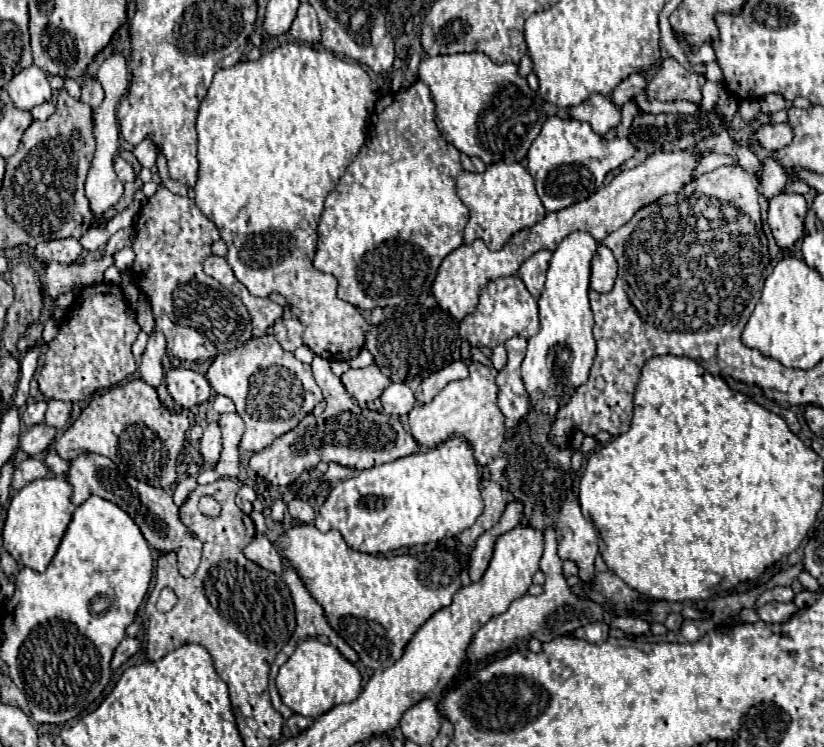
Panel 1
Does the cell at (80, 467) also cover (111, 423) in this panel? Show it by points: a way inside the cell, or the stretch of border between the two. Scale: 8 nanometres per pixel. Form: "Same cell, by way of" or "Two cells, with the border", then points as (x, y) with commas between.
Two cells, with the border (69, 462), (84, 453), (97, 453), (114, 461), (119, 472), (152, 485), (152, 487), (163, 489)

